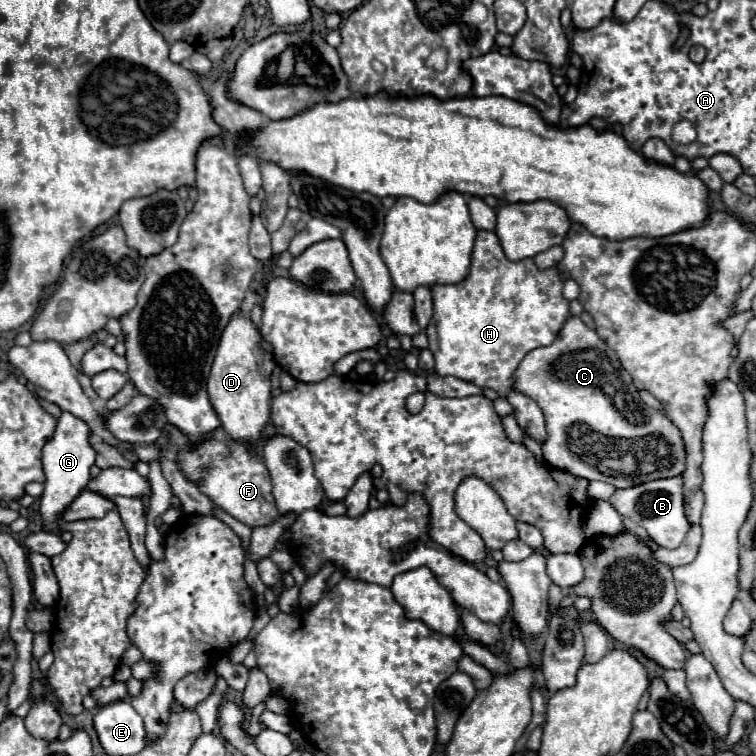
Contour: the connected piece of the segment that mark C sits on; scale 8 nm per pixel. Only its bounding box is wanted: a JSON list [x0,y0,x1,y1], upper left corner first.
[511,316,685,488]

